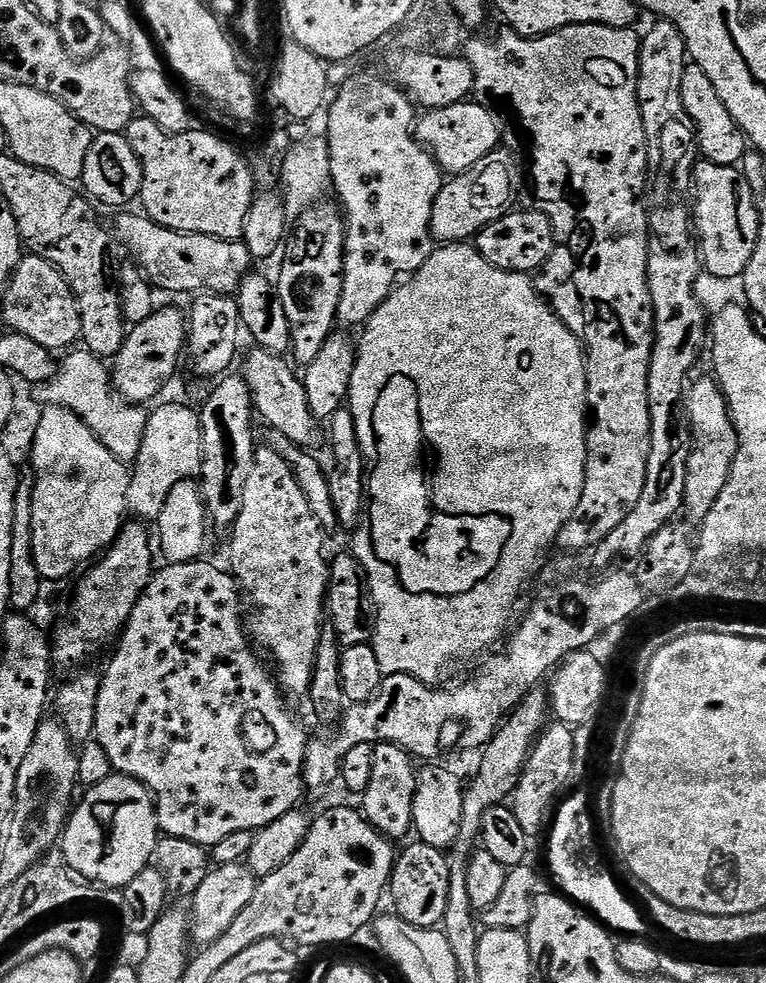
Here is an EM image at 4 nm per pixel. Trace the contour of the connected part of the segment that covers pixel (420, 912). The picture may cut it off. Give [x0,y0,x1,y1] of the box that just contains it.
[390,842,450,928]

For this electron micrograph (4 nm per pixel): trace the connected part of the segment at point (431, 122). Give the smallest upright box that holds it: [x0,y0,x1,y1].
[414,102,501,174]

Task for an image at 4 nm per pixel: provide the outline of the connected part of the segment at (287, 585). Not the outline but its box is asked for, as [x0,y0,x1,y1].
[230,446,330,697]

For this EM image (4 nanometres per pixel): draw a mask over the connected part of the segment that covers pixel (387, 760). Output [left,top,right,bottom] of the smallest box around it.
[362,744,417,842]

